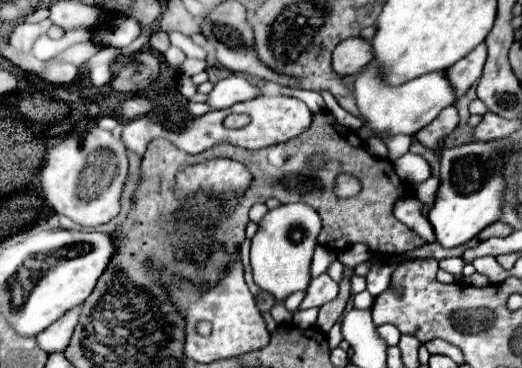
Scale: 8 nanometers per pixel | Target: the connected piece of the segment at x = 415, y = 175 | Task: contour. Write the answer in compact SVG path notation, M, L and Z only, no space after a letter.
M406 153L398 159L396 173L403 182L415 185L431 176L431 167L420 155Z

